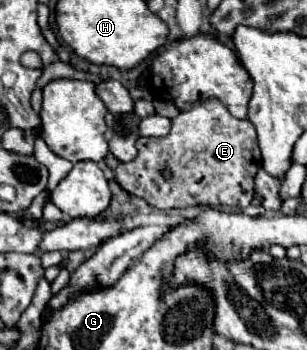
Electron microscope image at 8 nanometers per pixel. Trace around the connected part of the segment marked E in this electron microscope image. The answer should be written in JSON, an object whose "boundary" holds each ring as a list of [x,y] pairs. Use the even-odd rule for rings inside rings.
{"boundary":[[[208,98],[204,102],[194,104],[190,110],[180,112],[172,120],[172,130],[166,138],[138,138],[136,146],[138,156],[132,162],[118,164],[116,176],[126,192],[146,200],[150,206],[160,210],[188,208],[188,206],[208,206],[208,208],[250,206],[254,196],[254,176],[260,166],[256,128],[252,126],[250,120],[234,118],[220,100]]]}

